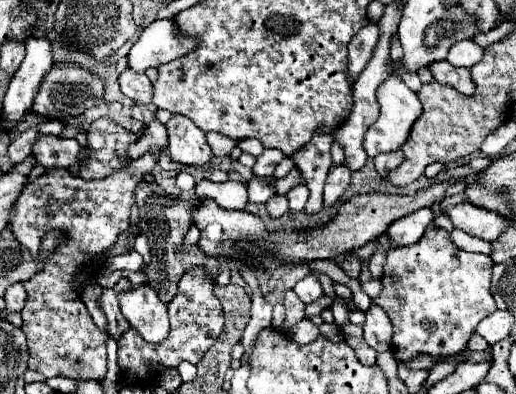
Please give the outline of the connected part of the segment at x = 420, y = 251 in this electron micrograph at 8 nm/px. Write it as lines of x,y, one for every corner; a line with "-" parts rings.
430,227
422,241
410,247
388,251
380,277
382,291
372,299
392,321
392,351
398,361
412,361
416,355
454,357
462,353
478,323
496,311
490,293
490,255
466,253
452,245
450,235

